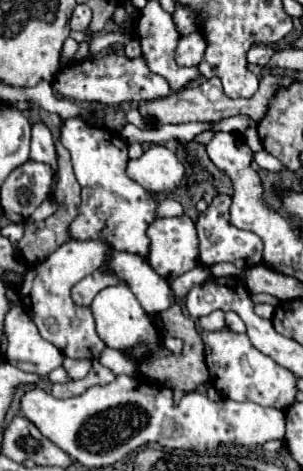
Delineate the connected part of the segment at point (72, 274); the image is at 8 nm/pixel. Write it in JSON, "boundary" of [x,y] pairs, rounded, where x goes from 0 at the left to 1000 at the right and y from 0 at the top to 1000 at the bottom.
{"boundary":[[[234,507],[208,524],[195,524],[182,537],[168,537],[142,558],[122,558],[102,567],[83,584],[83,597],[69,605],[69,643],[83,648],[89,669],[109,677],[109,686],[129,699],[129,711],[175,728],[208,754],[234,762],[294,762],[314,766],[333,758],[333,745],[347,741],[340,720],[314,703],[314,682],[300,669],[300,652],[261,652],[234,639],[234,609],[320,575],[340,554],[353,550],[360,520],[347,512],[254,512]]]}

